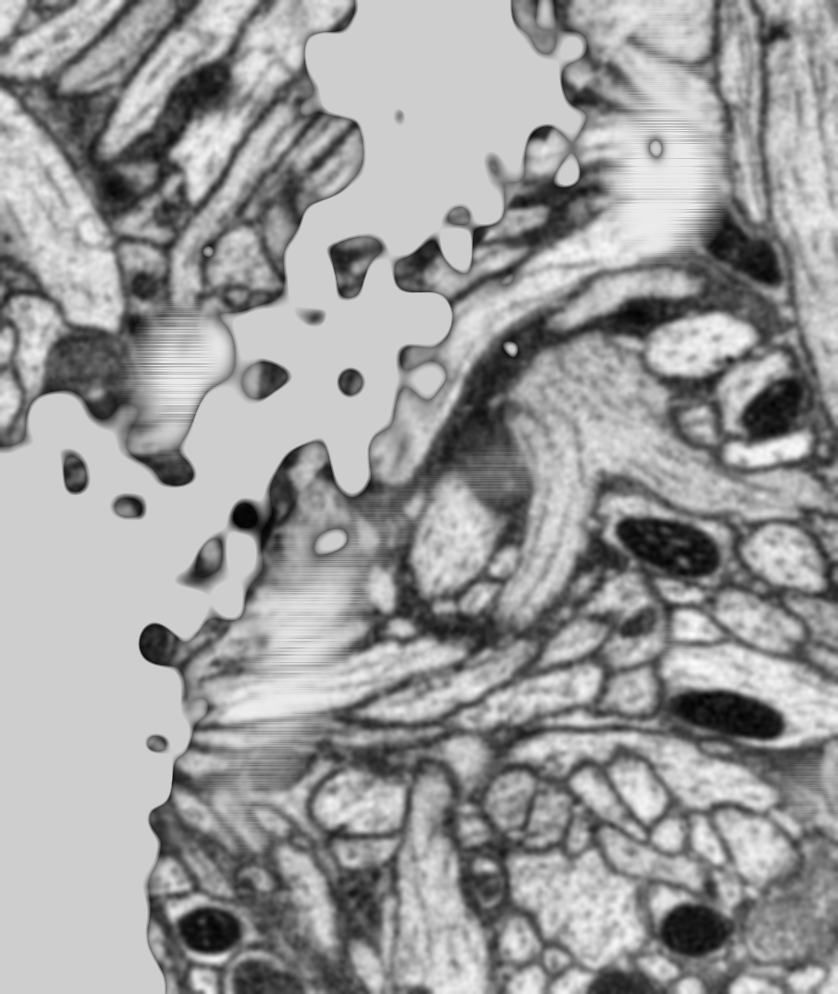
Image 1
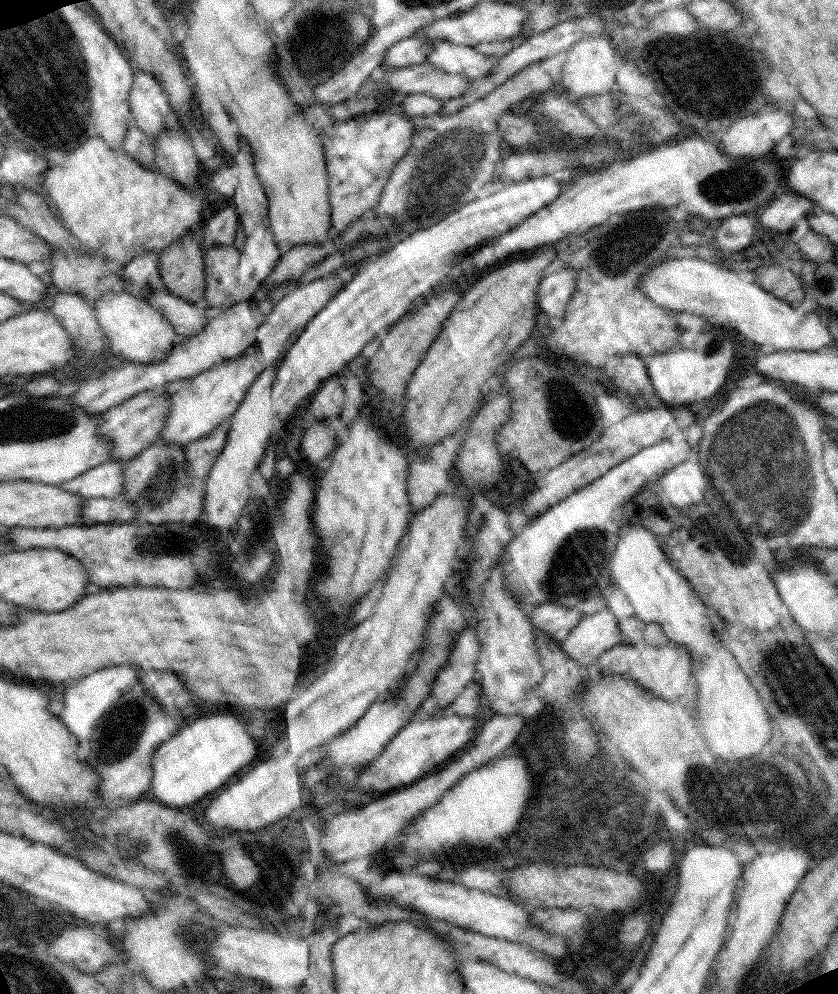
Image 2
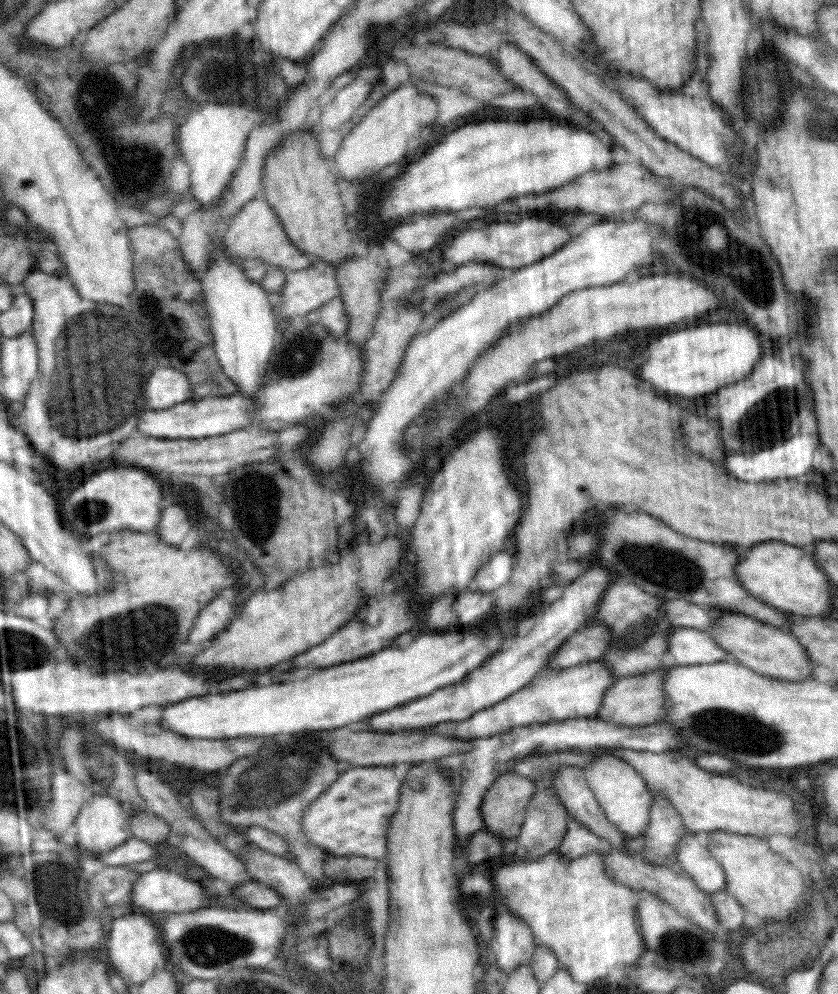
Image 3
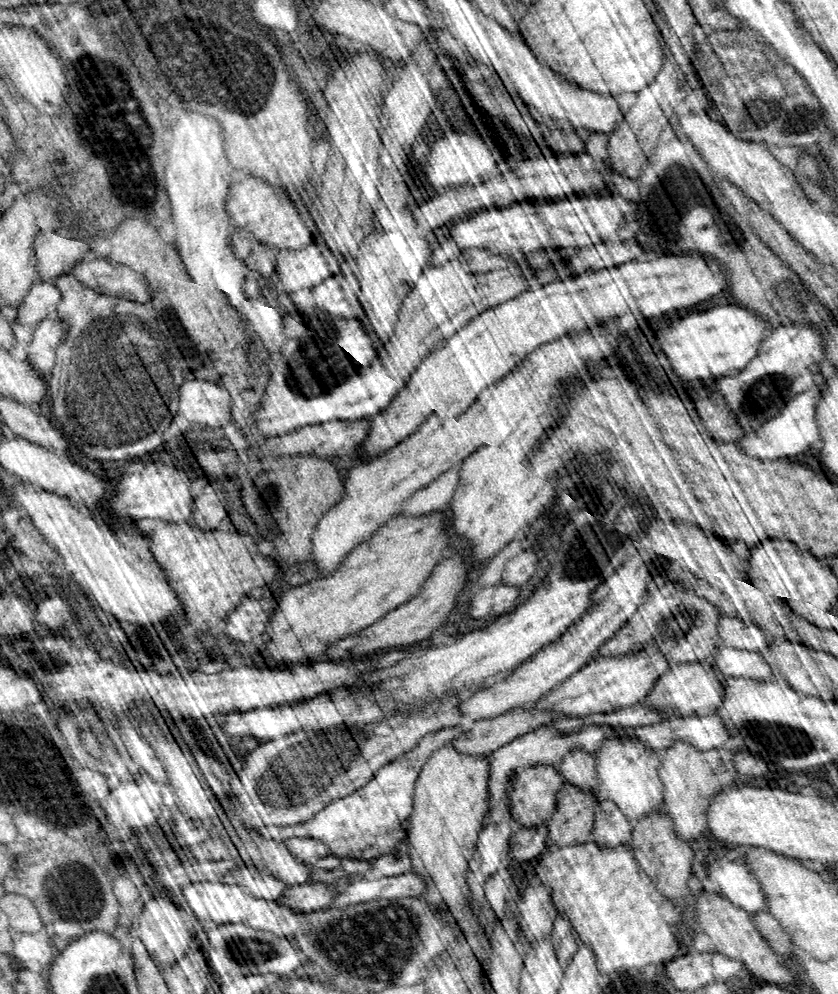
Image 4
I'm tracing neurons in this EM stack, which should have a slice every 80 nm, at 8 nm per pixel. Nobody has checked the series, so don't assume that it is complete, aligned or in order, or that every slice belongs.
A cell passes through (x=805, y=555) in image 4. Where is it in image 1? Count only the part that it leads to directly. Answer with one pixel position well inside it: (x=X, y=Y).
(x=786, y=556)

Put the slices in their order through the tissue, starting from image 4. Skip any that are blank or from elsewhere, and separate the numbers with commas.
4, 2, 3, 1

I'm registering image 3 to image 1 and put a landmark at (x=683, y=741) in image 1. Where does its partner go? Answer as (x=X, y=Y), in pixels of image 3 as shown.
(x=671, y=759)

